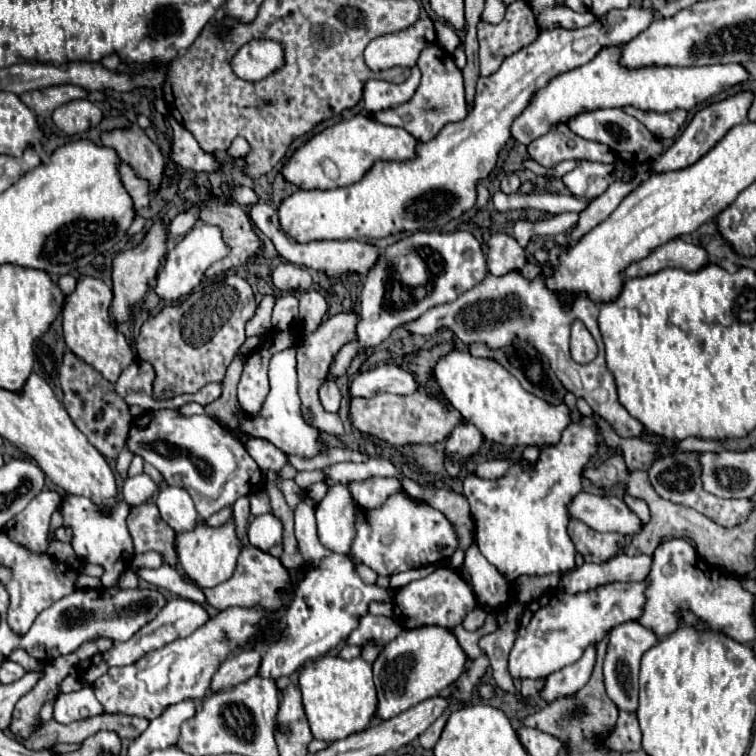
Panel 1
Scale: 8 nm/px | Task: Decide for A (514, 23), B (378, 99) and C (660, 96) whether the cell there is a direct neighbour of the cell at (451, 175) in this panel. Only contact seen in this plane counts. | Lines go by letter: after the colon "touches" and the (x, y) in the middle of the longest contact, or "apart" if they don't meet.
A: touches (511, 54)
B: apart
C: touches (557, 76)

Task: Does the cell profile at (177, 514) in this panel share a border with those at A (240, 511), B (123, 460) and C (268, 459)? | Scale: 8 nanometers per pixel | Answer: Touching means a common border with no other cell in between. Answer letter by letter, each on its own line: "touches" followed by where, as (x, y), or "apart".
A: apart
B: apart
C: apart

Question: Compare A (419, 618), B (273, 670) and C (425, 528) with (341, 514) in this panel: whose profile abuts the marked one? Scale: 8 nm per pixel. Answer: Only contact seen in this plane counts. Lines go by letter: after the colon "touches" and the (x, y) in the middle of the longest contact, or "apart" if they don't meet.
A: apart
B: touches (321, 542)
C: touches (355, 531)

